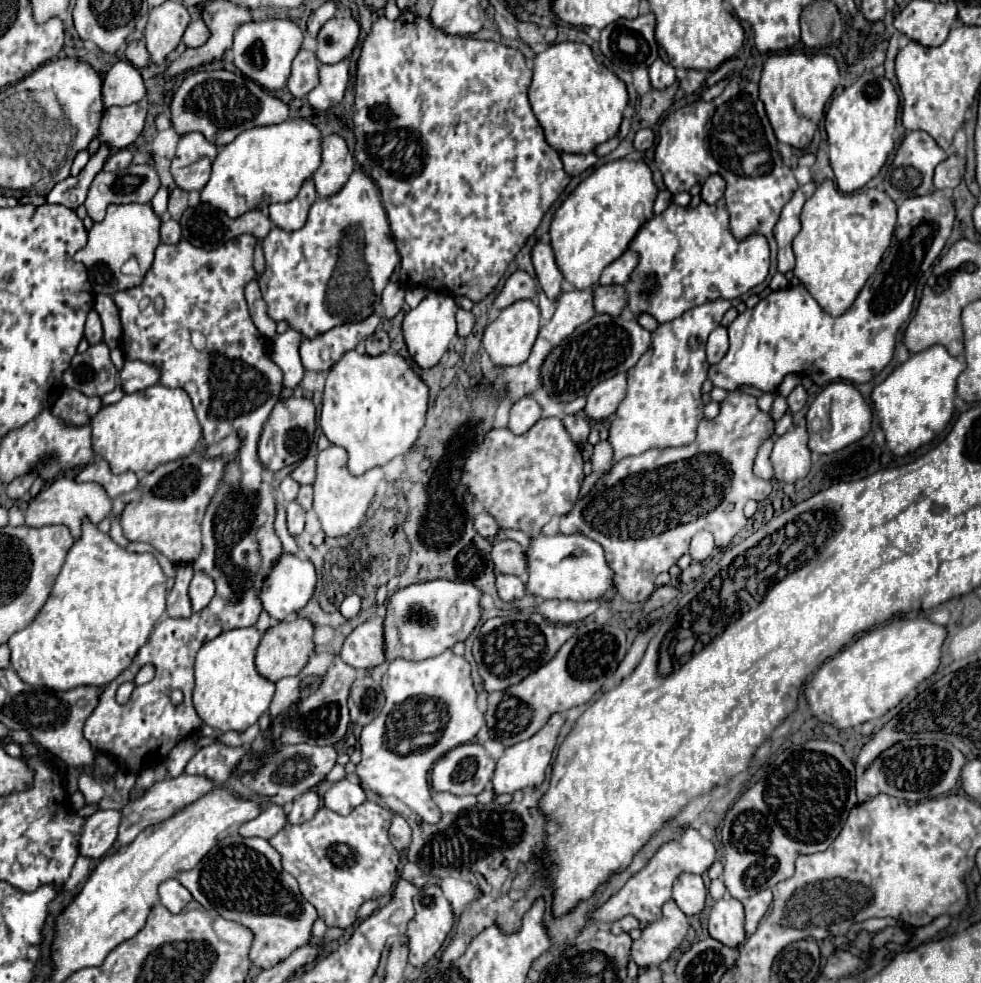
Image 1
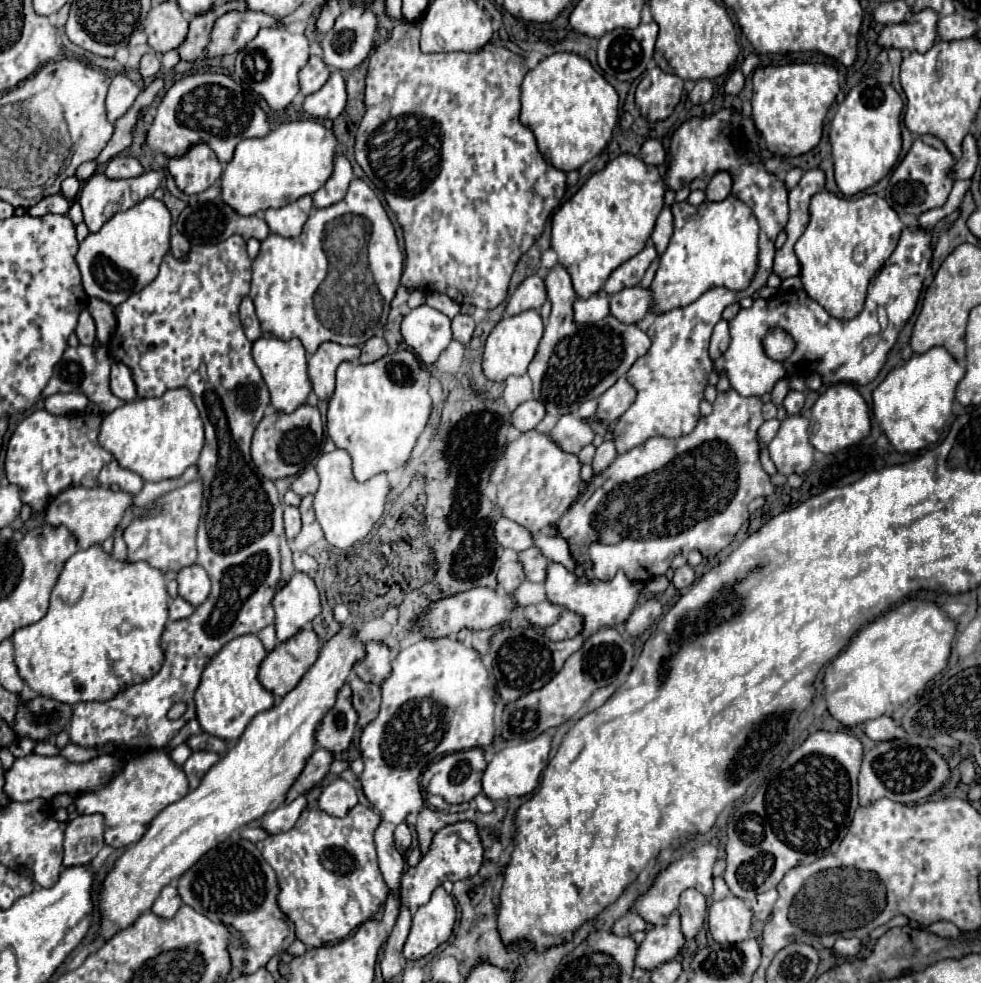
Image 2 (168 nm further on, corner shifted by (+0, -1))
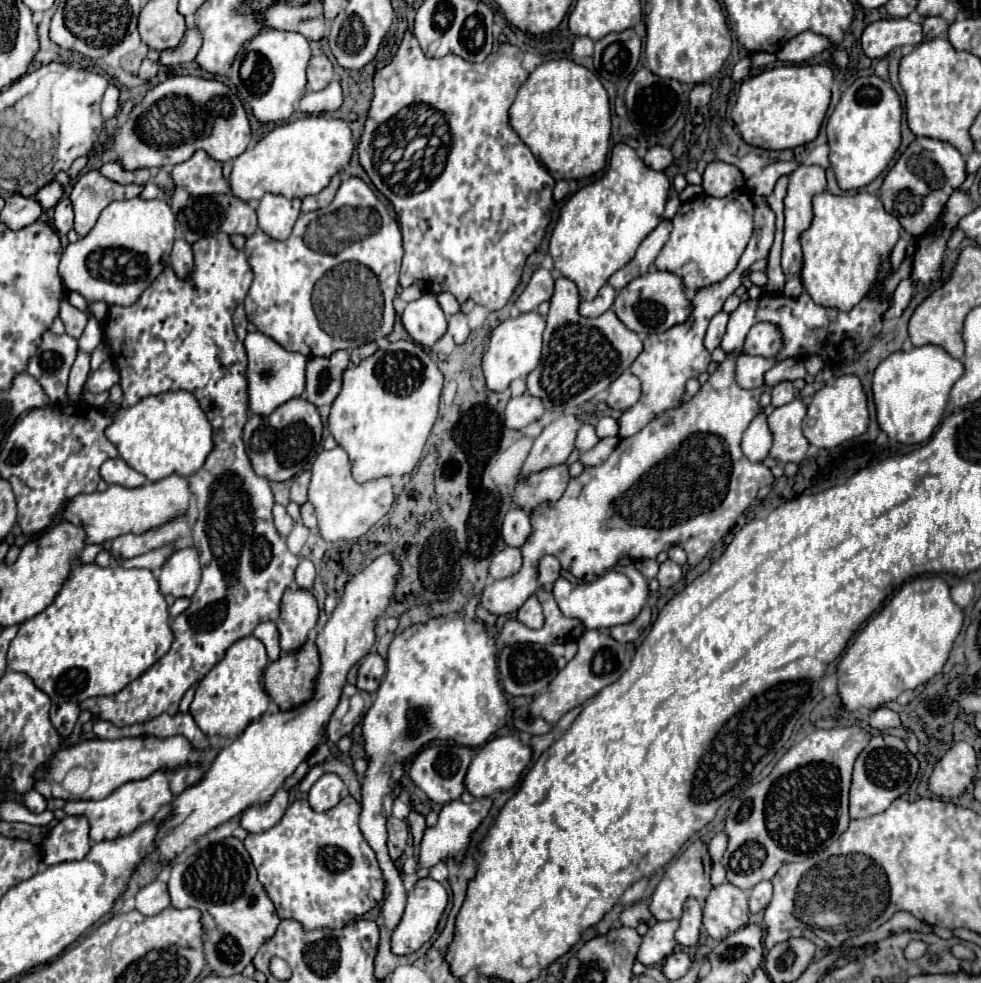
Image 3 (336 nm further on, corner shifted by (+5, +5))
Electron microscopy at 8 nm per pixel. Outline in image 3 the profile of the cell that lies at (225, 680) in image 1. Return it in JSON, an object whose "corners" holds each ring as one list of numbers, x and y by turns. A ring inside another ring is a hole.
{"corners":[[245,636,231,644,211,672,199,682,195,690,195,698,191,702,191,716,195,718,197,726,207,736,221,736,221,738,237,738,245,726,267,712,269,708,269,696,265,688,261,686,261,674,267,666,269,658,265,652,265,646,255,636]]}

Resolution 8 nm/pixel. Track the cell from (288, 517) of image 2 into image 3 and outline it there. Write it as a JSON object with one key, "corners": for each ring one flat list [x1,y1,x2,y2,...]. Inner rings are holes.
{"corners":[[275,504,275,508,273,508,273,518,275,518,275,526,277,526,277,530,279,530,279,534,281,536,287,536,289,532,291,532,291,528,293,528,293,518,287,514,287,510,285,510,285,506,283,504]]}

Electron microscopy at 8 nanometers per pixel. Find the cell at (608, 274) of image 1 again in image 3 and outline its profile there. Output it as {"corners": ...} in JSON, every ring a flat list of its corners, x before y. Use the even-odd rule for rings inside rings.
{"corners":[[661,220,659,226,641,242,635,258,631,262,627,262,621,270,617,270,611,278,609,284,615,290,621,290,625,284,629,284,633,278,641,276,647,272,647,268,655,262,657,254,661,252,661,248,665,246,665,242,669,240,671,234,671,222,669,220]]}

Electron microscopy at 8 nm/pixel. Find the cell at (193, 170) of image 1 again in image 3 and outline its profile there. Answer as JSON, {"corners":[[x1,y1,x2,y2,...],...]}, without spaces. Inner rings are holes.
{"corners":[[197,150,187,162,173,166,171,178,175,186,187,190,191,196,229,192,229,184,221,174,221,164,205,150]]}

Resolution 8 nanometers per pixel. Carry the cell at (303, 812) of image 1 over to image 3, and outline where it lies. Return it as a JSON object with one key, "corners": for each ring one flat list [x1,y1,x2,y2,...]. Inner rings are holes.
{"corners":[[281,788,265,808,253,806,245,810,241,816,241,826,247,832,265,832,281,822,287,806,289,806,289,794]]}

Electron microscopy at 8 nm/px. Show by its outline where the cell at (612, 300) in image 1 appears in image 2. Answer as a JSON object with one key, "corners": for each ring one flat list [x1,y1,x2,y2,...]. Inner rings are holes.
{"corners":[[642,286,624,288,618,294,610,296,610,312,622,322,622,324,638,324,646,318,646,314,652,310,654,298,652,292]]}

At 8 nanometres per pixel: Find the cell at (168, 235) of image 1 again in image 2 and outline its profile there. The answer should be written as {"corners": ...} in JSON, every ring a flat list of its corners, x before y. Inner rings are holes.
{"corners":[[174,232,172,234,172,250,170,250,176,258,184,258,188,252,190,252,190,242,182,236,182,234,178,234,178,232]]}

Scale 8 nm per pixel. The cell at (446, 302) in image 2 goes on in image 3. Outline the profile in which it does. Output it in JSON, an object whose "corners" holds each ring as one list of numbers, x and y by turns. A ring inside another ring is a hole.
{"corners":[[439,292,439,294,435,294,435,298,437,298,441,310,443,310,447,316,459,312,459,302,455,300,453,294,449,294,449,292]]}

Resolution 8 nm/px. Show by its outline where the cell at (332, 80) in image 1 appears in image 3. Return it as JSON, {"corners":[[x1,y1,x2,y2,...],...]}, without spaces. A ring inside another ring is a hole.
{"corners":[[333,80,327,88,319,90,319,92,307,92,301,102,299,108,307,114,319,114,319,112,335,112,339,106,343,104,341,98,341,84,339,80]]}

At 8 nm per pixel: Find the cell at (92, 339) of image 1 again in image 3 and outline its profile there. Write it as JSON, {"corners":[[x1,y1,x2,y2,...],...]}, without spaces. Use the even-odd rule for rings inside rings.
{"corners":[[67,300,61,302,59,318,61,318,63,324,65,324,65,332,67,332,69,336,73,336,73,338,79,338,79,336,83,334,85,326,87,326,87,320,89,320,85,312,81,312,79,308,71,306]]}

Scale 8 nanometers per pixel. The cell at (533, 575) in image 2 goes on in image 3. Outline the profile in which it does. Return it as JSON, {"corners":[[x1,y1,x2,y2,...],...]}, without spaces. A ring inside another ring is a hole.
{"corners":[[545,554,545,556,539,560,539,566,537,566,537,574,539,574,537,582,539,582,541,586,553,584,553,582,559,578,559,572,561,572,561,566,559,566,557,558]]}

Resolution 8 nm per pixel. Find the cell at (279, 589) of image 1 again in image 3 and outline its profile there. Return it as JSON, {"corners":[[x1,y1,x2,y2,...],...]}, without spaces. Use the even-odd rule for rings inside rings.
{"corners":[[291,586,285,590,281,600,281,614,277,618,279,642,283,652,297,650,305,640,311,628,317,624,317,600,311,590]]}

